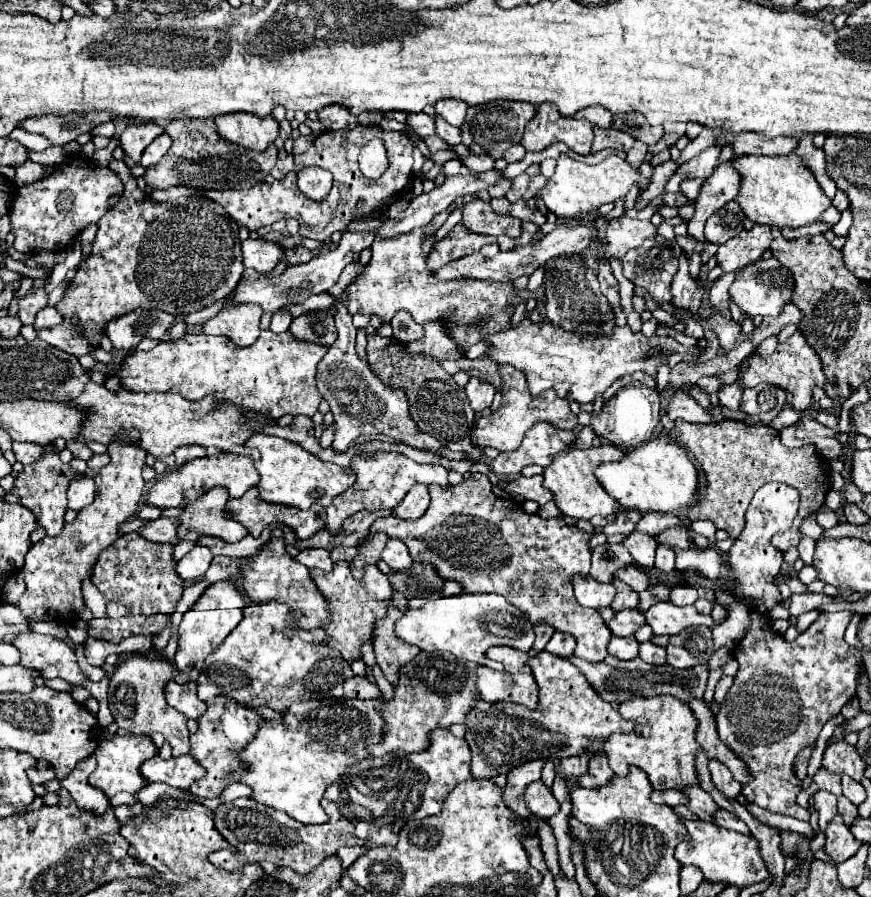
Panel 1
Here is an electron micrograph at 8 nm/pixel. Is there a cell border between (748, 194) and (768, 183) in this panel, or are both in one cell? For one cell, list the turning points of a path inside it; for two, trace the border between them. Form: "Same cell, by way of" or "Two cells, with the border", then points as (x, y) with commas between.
Same cell, by way of (757, 189)

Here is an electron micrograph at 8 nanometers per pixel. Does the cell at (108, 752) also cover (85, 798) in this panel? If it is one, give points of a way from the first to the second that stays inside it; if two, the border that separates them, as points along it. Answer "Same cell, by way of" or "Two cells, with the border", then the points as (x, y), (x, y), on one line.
Two cells, with the border (94, 753), (97, 759), (97, 769), (89, 775), (89, 785), (100, 789), (108, 798)

